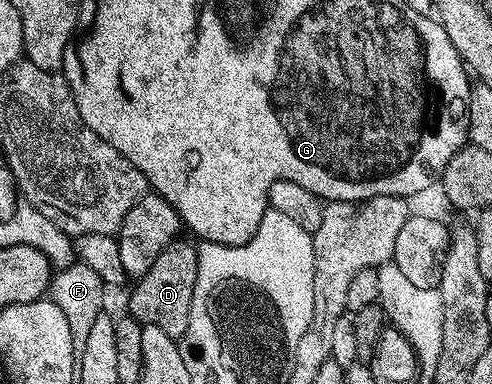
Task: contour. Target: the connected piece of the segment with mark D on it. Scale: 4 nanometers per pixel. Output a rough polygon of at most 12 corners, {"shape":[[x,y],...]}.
{"shape":[[175,240],[129,294],[128,313],[178,340],[191,320],[197,246]]}

